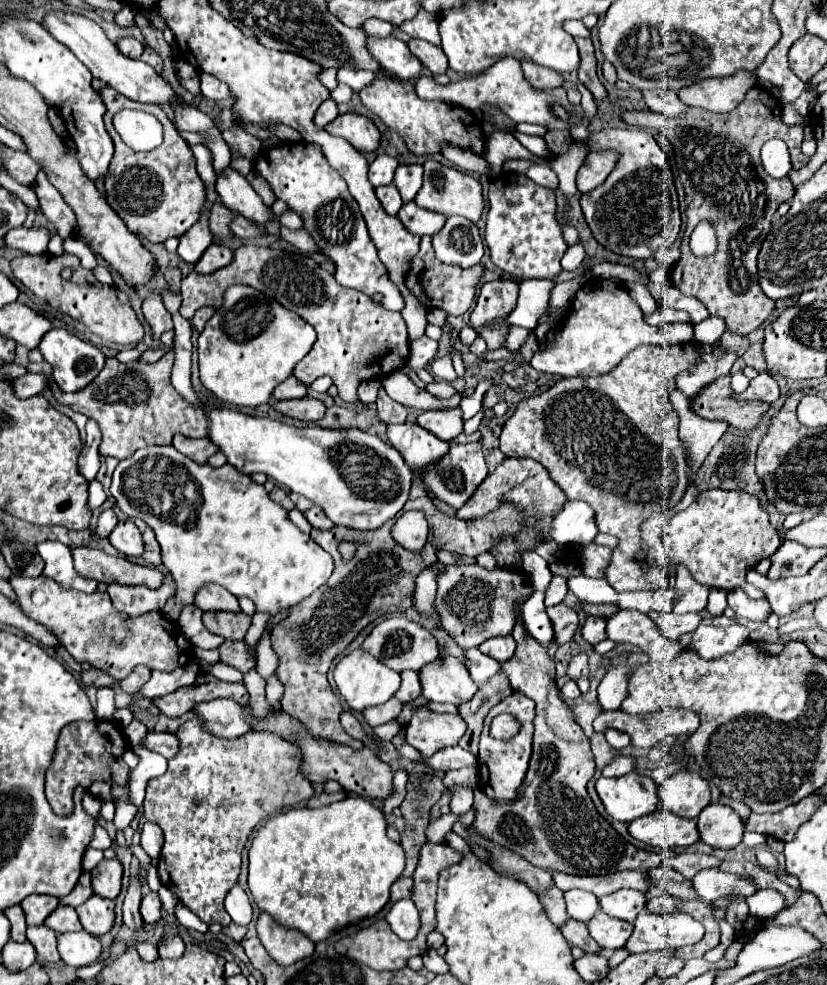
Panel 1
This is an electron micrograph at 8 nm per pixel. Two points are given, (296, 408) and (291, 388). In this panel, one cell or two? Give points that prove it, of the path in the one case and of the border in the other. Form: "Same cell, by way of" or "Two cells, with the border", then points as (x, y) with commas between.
Two cells, with the border (272, 399), (276, 401), (285, 401), (290, 399), (302, 399), (302, 397), (307, 397)

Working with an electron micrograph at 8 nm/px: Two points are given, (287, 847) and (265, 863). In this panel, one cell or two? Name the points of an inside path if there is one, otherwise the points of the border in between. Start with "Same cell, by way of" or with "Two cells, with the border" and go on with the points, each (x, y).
Same cell, by way of (276, 853)

